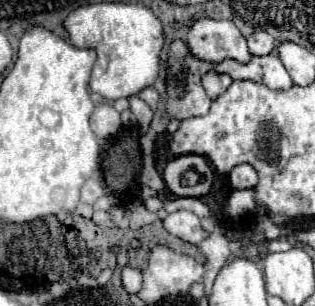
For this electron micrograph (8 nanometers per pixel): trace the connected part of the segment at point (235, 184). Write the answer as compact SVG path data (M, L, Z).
M243 163L237 165L231 173L229 173L229 183L233 189L251 189L257 185L257 173L251 165Z

